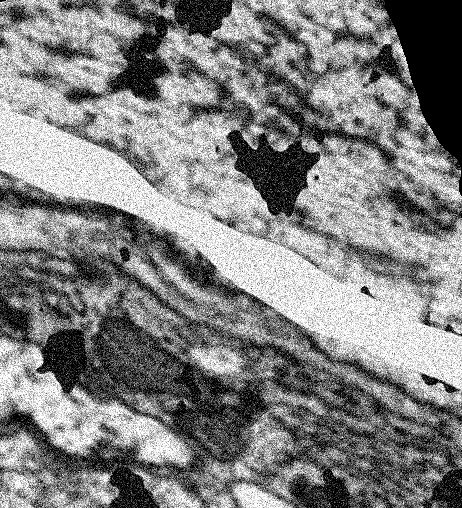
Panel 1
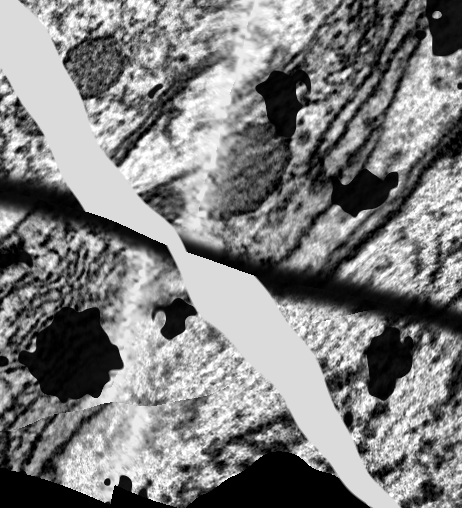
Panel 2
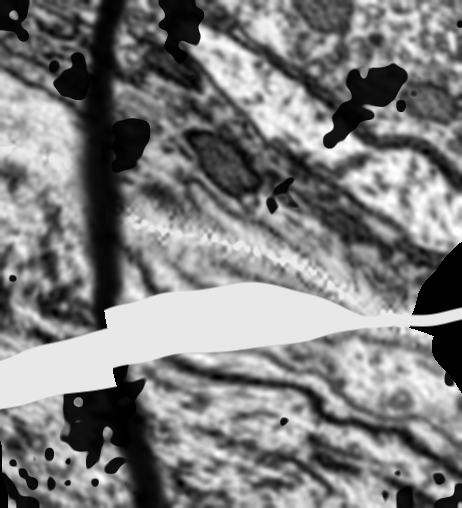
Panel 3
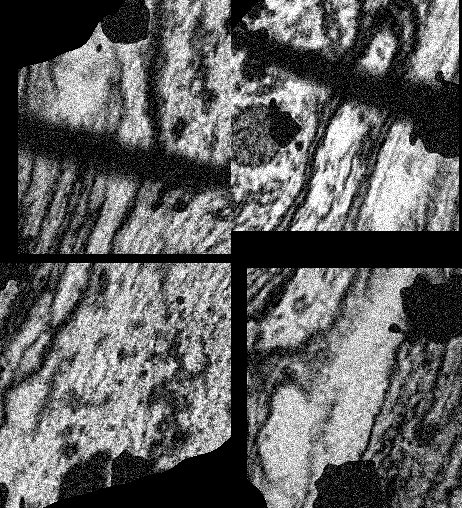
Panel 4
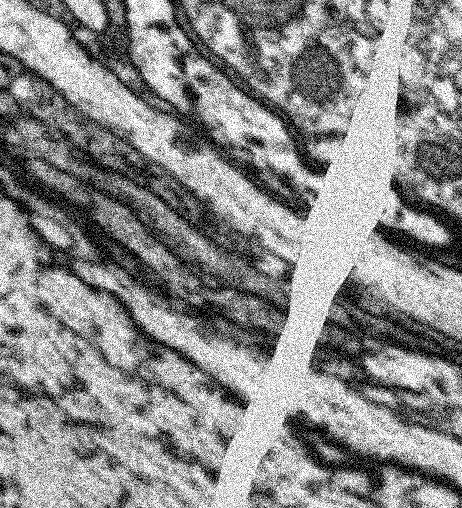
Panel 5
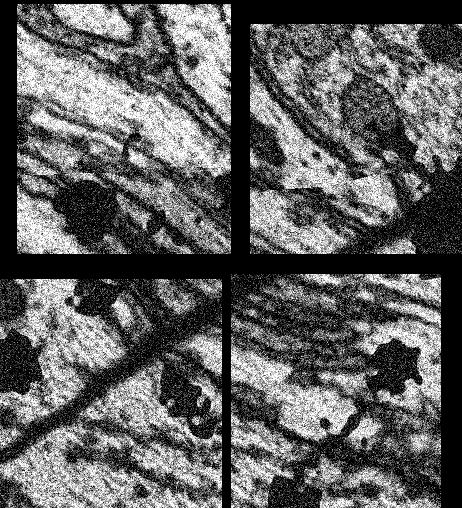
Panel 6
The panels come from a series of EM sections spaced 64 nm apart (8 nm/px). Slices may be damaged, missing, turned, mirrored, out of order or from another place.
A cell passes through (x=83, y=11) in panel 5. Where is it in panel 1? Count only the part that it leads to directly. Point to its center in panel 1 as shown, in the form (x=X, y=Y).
(x=264, y=507)

